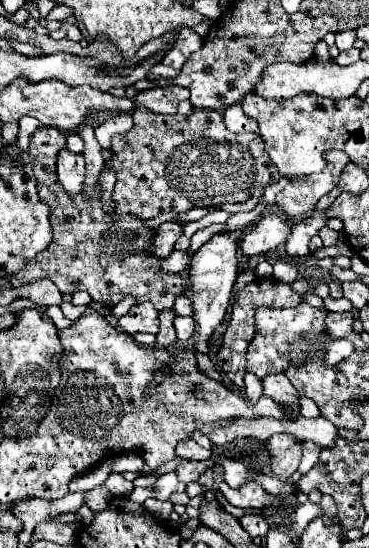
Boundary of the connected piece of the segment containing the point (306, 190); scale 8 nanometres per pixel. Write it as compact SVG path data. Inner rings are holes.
M328 151L326 169L316 175L290 179L286 189L276 195L276 207L290 219L302 217L304 213L312 211L318 199L336 187L340 173L348 161L348 155L344 155L342 151Z

